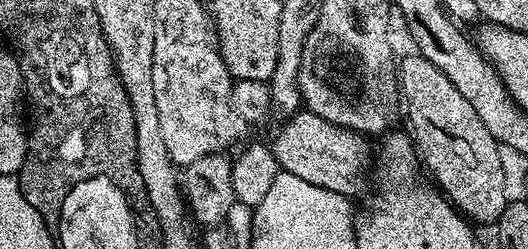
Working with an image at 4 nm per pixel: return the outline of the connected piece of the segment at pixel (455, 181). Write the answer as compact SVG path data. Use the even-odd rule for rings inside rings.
M418 52L411 53L400 64L398 92L406 104L408 130L417 155L461 214L473 223L495 225L508 201L499 142L449 78Z

